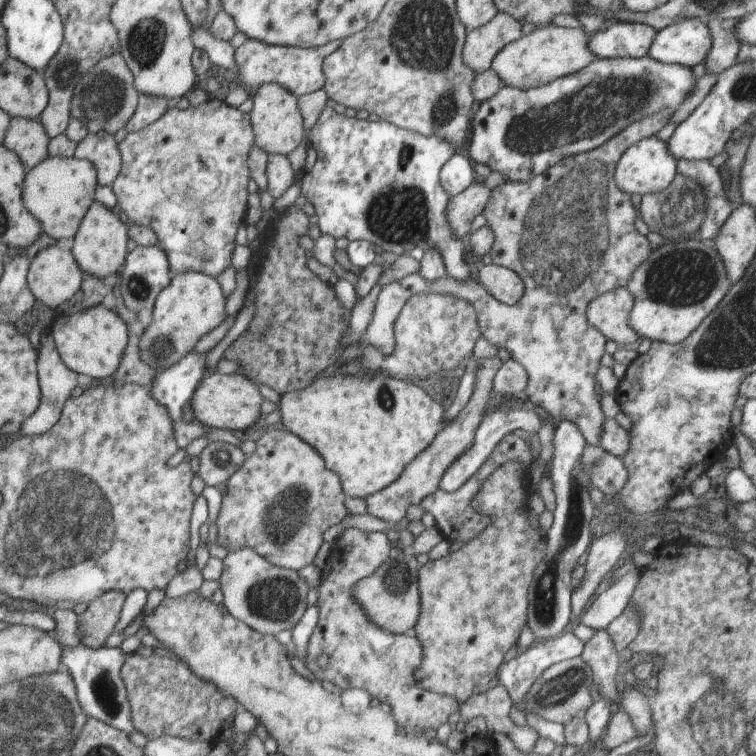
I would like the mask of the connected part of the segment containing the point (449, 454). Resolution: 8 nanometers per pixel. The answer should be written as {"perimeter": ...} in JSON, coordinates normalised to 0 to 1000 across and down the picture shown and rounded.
{"perimeter":[[[660,472],[632,475],[631,481],[631,511],[620,534],[606,548],[603,554],[598,556],[586,567],[586,571],[571,585],[571,589],[562,599],[556,601],[549,610],[537,616],[537,623],[529,630],[528,635],[521,636],[512,647],[483,660],[485,680],[517,693],[526,692],[538,683],[538,677],[545,668],[556,671],[562,657],[581,647],[581,638],[590,626],[591,619],[601,612],[601,608],[610,599],[614,599],[616,594],[623,591],[630,569],[643,550],[643,542],[648,532],[648,520],[652,515],[653,497],[665,484]]]}

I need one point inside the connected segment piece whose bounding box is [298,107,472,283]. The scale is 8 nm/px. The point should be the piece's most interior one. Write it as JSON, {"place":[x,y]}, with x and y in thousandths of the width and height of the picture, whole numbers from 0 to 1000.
{"place":[495,239]}

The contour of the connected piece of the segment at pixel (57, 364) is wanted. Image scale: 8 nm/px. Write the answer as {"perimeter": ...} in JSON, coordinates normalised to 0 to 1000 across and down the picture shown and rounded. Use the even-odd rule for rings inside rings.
{"perimeter":[[[56,447],[52,471],[52,497],[57,513],[57,534],[53,541],[30,562],[28,575],[57,577],[67,571],[83,553],[87,534],[95,528],[95,519],[107,512],[111,503],[106,495],[91,487],[85,479],[73,447]]]}

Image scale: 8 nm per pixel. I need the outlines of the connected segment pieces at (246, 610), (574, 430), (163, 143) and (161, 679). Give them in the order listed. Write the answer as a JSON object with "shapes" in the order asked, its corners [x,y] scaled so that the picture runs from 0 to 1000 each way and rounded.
{"shapes":[[[[323,725],[303,730],[296,738],[296,754],[288,770],[296,786],[294,800],[300,804],[306,815],[321,821],[335,833],[341,835],[345,840],[364,841],[373,835],[386,835],[393,827],[394,820],[405,808],[405,788],[410,778],[405,770],[394,762],[396,757],[374,750],[364,749],[357,741],[352,741],[333,725]]],[[[741,557],[734,567],[733,603],[726,632],[733,642],[735,675],[733,692],[724,704],[724,733],[708,755],[708,770],[702,775],[702,806],[698,832],[710,851],[717,852],[737,844],[747,833],[755,817],[755,758],[778,721],[784,716],[780,696],[787,671],[780,660],[780,630],[771,616],[771,599],[778,587],[765,563],[755,557]]],[[[274,131],[269,138],[251,140],[247,146],[226,139],[210,159],[183,172],[183,176],[169,176],[161,185],[163,224],[148,243],[157,280],[169,292],[198,299],[204,304],[209,312],[209,325],[225,339],[230,362],[259,358],[291,368],[291,362],[312,347],[317,304],[328,302],[328,272],[333,272],[337,251],[331,220],[336,192],[332,151],[317,148],[287,131]]],[[[180,862],[167,865],[159,893],[168,911],[179,966],[196,979],[218,972],[251,980],[283,979],[294,952],[313,934],[308,922],[296,919],[282,903],[262,897],[233,869],[201,865],[188,870]]]]}

